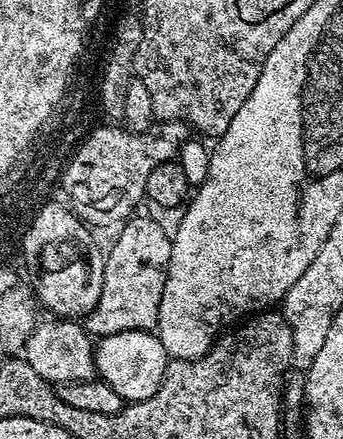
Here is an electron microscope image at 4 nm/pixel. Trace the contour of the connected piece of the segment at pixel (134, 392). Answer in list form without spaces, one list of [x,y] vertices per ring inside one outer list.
[[[143,329],[122,331],[97,342],[94,367],[97,376],[108,387],[112,387],[112,391],[116,391],[116,395],[120,395],[123,402],[133,403],[152,399],[152,395],[160,391],[162,380],[166,378],[168,354],[164,343],[153,332]]]

